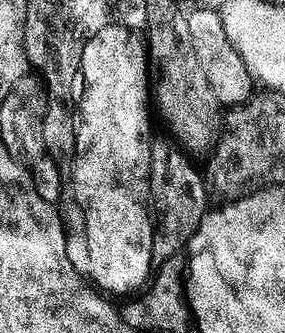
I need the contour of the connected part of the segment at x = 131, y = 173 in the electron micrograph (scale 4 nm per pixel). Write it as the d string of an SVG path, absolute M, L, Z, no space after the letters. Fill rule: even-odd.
M108 25L89 40L87 47L83 47L79 81L85 86L81 89L81 117L79 113L75 121L77 138L71 174L71 193L77 196L77 201L85 212L85 253L89 256L88 280L106 294L129 293L125 295L136 294L150 280L151 270L155 265L155 221L151 216L149 196L151 73L150 70L149 73L145 70L147 49L142 38L132 37L129 33L132 32L126 26Z

